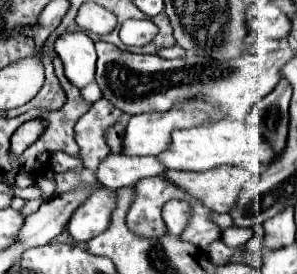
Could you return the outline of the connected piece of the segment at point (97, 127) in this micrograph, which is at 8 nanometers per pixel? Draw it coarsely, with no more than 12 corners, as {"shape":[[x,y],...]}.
{"shape":[[97,100],[75,124],[83,164],[97,168],[111,152],[105,134],[121,116]]}

